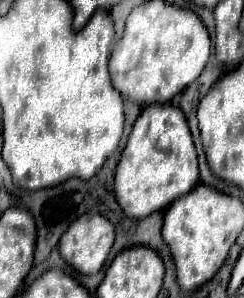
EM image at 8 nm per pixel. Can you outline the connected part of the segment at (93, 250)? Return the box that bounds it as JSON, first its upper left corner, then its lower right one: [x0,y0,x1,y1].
[58,214,114,276]

